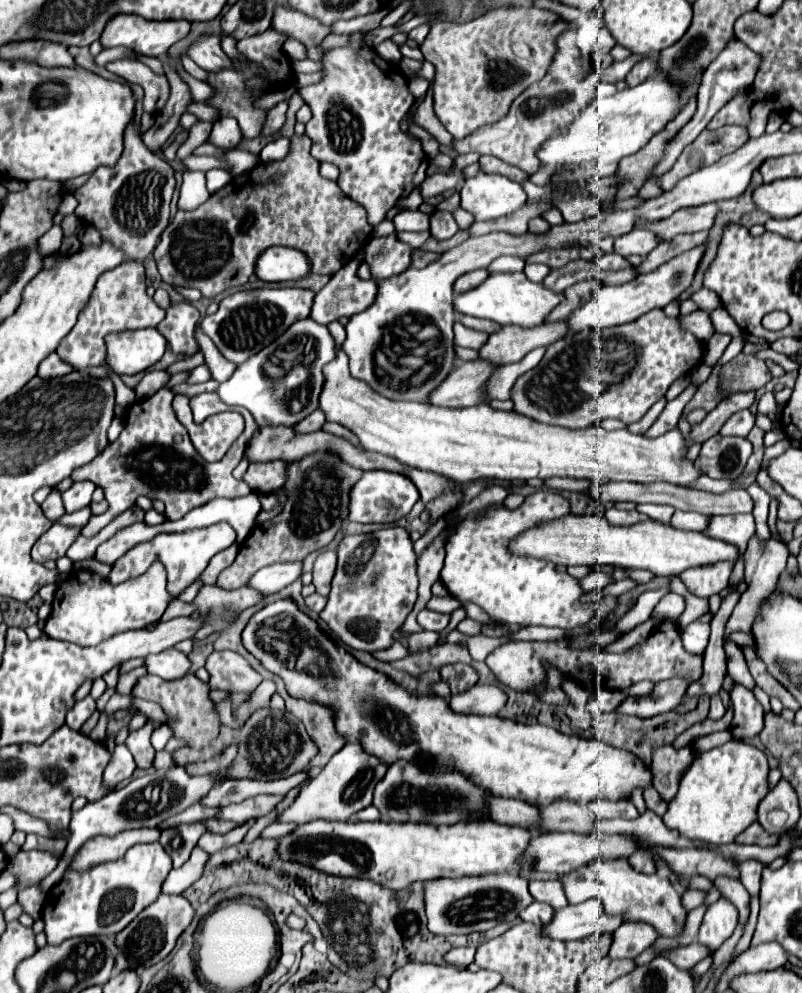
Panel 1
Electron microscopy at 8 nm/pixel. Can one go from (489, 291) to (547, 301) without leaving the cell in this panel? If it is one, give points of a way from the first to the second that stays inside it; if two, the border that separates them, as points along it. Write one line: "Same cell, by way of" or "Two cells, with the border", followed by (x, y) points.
Same cell, by way of (518, 297)

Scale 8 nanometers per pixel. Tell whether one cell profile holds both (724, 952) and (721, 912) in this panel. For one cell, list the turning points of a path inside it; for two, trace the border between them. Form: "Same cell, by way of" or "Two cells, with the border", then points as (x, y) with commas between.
Two cells, with the border (712, 952), (716, 951), (726, 940), (728, 940), (728, 938), (731, 938), (732, 934), (735, 932), (735, 929), (739, 925)

